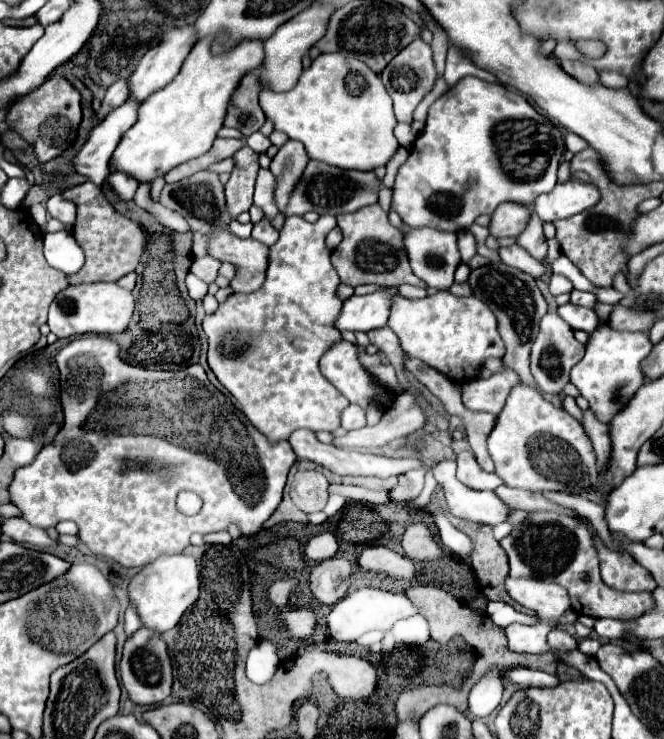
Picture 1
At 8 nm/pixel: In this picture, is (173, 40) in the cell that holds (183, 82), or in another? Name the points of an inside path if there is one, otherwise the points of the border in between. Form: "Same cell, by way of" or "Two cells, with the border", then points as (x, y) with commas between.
Two cells, with the border (141, 103), (149, 98), (153, 92), (157, 92), (157, 90), (167, 86), (179, 74), (183, 62), (187, 59), (197, 40)

